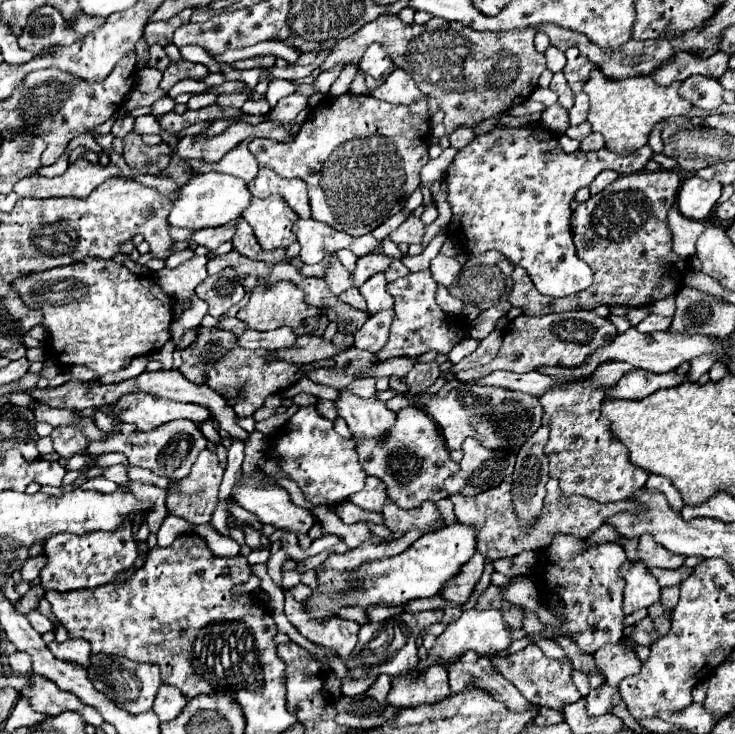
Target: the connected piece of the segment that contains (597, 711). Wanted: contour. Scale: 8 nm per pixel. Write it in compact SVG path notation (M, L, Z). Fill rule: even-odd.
M604 684L602 688L590 690L590 694L586 696L586 708L588 708L588 714L602 716L602 714L606 714L606 710L612 704L618 704L620 700L622 700L620 692L616 688L610 688L608 684Z

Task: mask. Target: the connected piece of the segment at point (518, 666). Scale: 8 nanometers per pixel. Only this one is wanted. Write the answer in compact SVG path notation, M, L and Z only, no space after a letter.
M530 644L516 654L508 654L502 658L490 656L490 660L492 660L492 666L496 668L496 672L502 674L506 680L514 682L514 686L524 694L524 698L528 698L536 706L564 710L566 704L572 704L580 698L580 692L572 682L574 668L572 668L572 662L568 658L562 658L562 660L546 658L538 646Z

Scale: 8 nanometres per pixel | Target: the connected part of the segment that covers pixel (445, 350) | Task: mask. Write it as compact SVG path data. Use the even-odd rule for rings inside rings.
M422 270L422 272L414 272L414 274L410 272L408 276L400 278L396 282L390 282L388 292L396 300L396 304L394 304L396 320L392 322L390 338L388 338L386 346L376 354L376 358L380 362L394 358L394 356L410 356L412 358L412 356L426 354L430 350L436 350L438 354L450 354L450 350L454 346L452 338L458 336L460 328L436 304L436 282L434 282L430 270Z

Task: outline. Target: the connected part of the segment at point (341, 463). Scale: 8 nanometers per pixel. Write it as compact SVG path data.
M316 406L298 408L298 412L284 424L284 428L272 436L272 450L268 458L278 464L286 478L300 486L306 500L312 504L336 506L350 494L360 492L368 476L358 462L356 442L342 440L334 432L332 420L318 416Z

